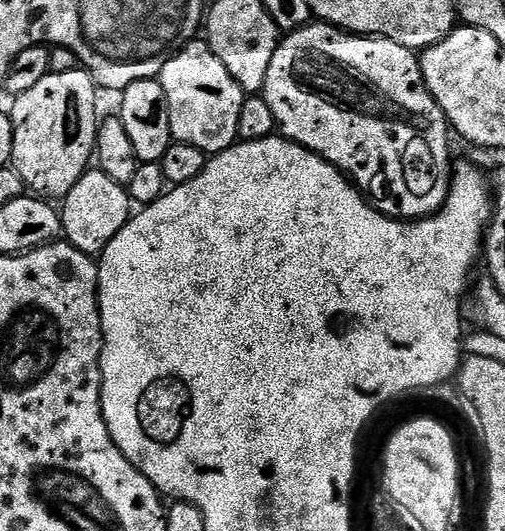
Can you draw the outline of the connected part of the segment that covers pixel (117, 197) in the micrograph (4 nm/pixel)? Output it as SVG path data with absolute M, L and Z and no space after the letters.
M90 168L71 188L71 192L60 203L61 229L64 241L69 242L79 252L90 256L100 256L115 240L115 236L129 223L131 217L131 199L126 187L119 185L111 176L107 176L100 168Z

